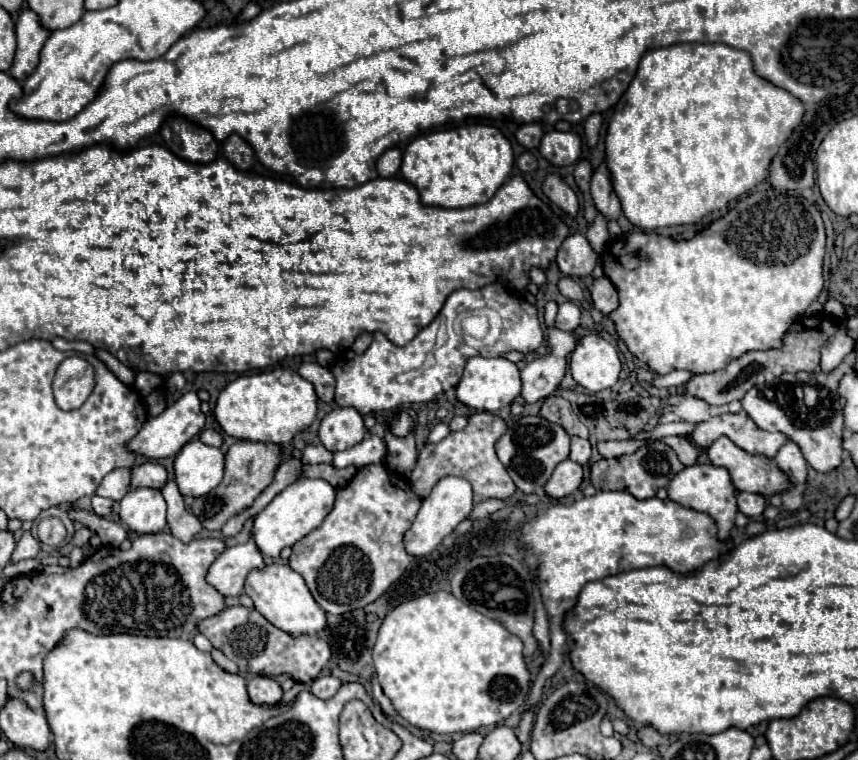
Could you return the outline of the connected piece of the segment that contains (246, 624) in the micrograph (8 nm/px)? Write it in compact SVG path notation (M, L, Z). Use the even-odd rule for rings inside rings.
M229 606L221 614L199 622L199 632L209 638L209 642L221 650L227 658L237 662L239 672L249 672L255 676L275 678L279 674L289 674L295 682L311 684L323 666L331 658L331 648L319 636L299 636L291 638L287 632L275 628L257 610L245 606Z

